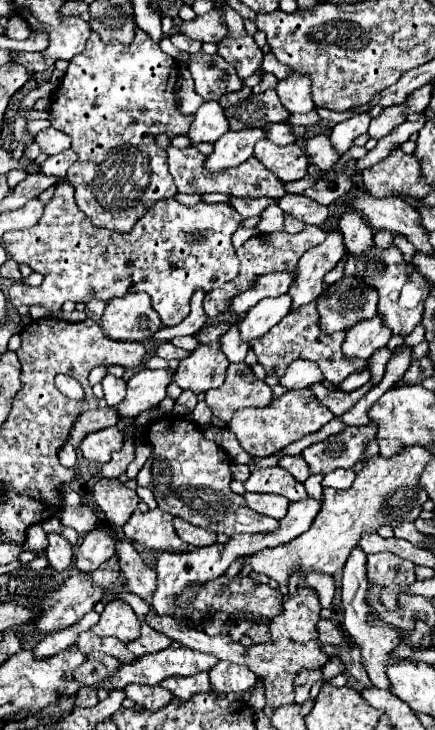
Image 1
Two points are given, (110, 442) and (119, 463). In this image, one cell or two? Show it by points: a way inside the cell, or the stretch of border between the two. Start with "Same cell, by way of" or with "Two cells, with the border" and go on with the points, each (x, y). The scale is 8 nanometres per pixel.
Two cells, with the border (101, 465), (109, 462), (111, 455), (122, 449), (122, 446), (125, 444), (125, 436)

